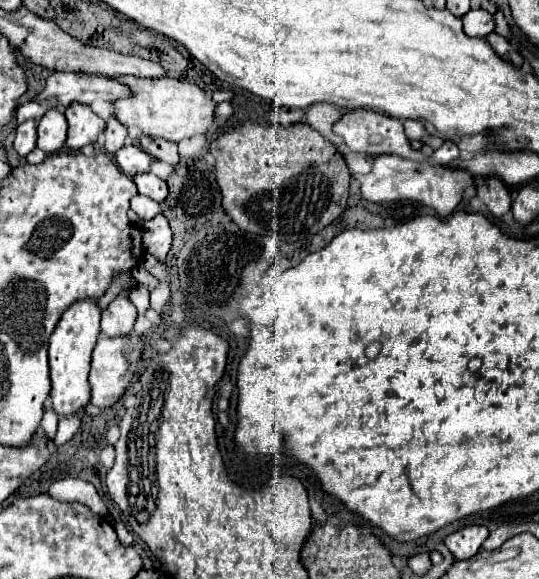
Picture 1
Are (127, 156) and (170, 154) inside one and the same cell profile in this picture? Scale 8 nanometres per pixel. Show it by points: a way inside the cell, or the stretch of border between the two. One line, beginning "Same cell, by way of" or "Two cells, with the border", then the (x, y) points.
Two cells, with the border (139, 143), (140, 147), (143, 150), (145, 150), (147, 154), (150, 154), (154, 159)

